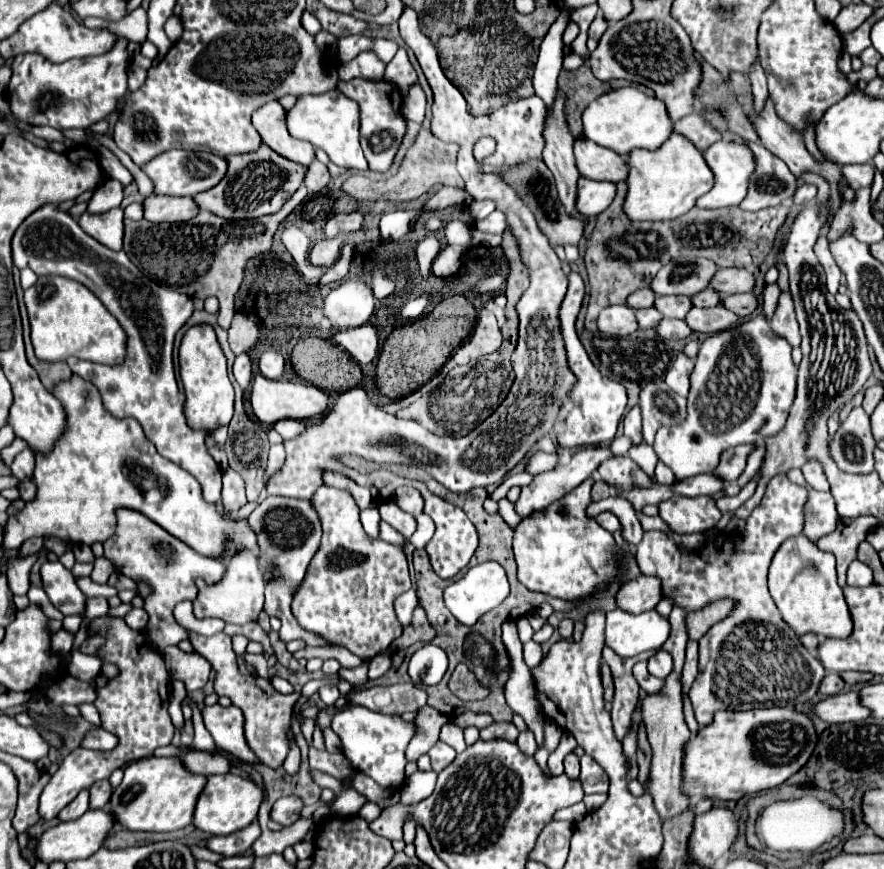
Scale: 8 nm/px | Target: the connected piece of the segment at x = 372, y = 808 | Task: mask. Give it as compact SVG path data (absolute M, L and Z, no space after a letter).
M367 801L359 811L359 816L368 822L372 822L380 816L381 811L381 808L377 804Z

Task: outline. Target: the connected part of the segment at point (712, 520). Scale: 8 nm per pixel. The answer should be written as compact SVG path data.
M674 495L658 505L660 517L670 527L672 533L704 533L722 519L712 497L680 497Z

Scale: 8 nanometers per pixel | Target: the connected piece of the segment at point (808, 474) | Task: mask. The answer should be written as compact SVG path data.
M816 460L808 461L801 468L806 482L817 491L829 491L830 485L824 475L822 465Z

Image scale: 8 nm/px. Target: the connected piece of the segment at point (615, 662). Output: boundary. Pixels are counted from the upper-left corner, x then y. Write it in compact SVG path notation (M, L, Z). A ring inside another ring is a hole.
M604 645L602 657L604 661L610 665L612 677L614 677L614 701L612 701L612 723L614 723L614 731L620 739L624 739L624 735L630 731L630 723L632 723L632 713L638 705L638 683L632 675L632 665L636 661L640 661L644 655L652 655L652 653L642 653L636 657L620 657L614 651L610 651L610 647Z

